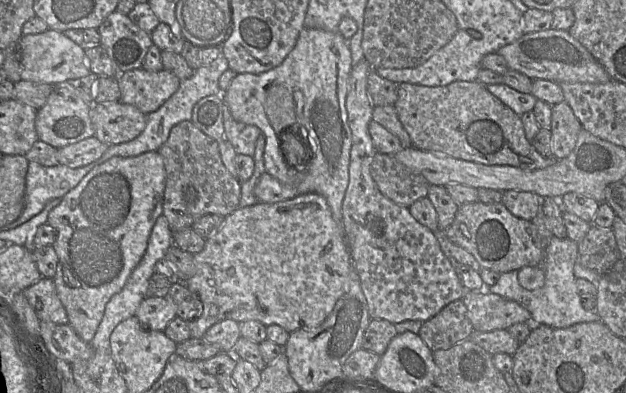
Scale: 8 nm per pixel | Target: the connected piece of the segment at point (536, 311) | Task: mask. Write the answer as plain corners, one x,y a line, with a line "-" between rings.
551,237
545,245
542,267
545,283
537,290
527,290
518,281
518,271
501,273
498,281
488,291
505,299
515,301
531,314
532,325
547,325
553,328
567,328
577,323
601,321
596,311
584,309
575,284
574,266
579,260
578,243
569,238

